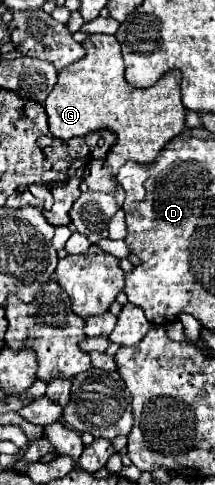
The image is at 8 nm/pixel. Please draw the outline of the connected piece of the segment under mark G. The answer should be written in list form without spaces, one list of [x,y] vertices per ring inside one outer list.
[[[90,34],[82,46],[86,56],[58,72],[58,82],[44,102],[50,132],[56,138],[70,140],[100,128],[114,130],[118,140],[122,140],[122,148],[116,148],[116,160],[110,160],[110,174],[114,174],[126,160],[152,162],[164,144],[184,130],[186,110],[180,98],[180,70],[168,70],[148,90],[136,90],[126,84],[116,36]]]

